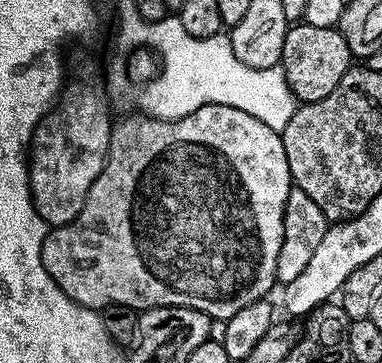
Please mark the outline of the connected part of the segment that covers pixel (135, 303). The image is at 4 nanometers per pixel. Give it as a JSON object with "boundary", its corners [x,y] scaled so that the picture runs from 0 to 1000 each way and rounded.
{"boundary":[[[550,287],[526,292],[526,303],[505,303],[505,314],[484,314],[484,325],[461,331],[403,331],[398,320],[332,314],[314,342],[309,333],[291,355],[291,399],[280,416],[280,444],[223,545],[212,590],[202,590],[202,601],[191,601],[191,612],[170,623],[134,628],[113,656],[107,689],[113,730],[134,780],[160,796],[191,832],[225,848],[267,854],[285,837],[314,837],[356,854],[474,843],[526,854],[555,882],[597,882],[610,876],[610,865],[620,865],[620,854],[641,854],[641,843],[691,824],[702,813],[699,802],[715,788],[723,791],[720,747],[725,700],[736,700],[746,556],[764,515],[757,435],[746,435],[738,372],[694,347],[683,325],[641,314],[641,303]]]}

